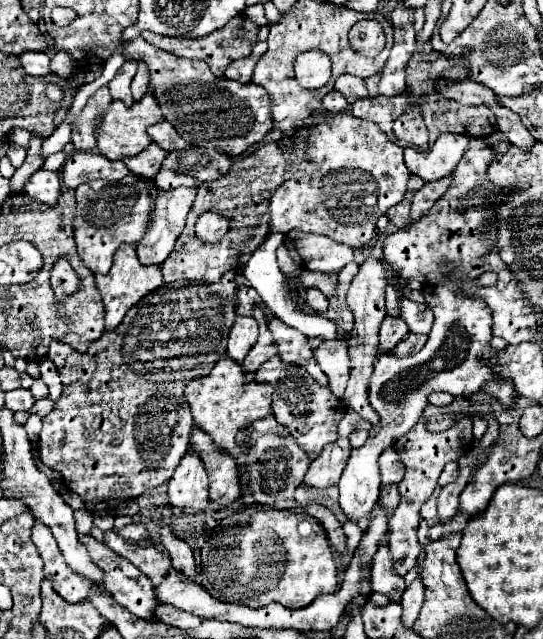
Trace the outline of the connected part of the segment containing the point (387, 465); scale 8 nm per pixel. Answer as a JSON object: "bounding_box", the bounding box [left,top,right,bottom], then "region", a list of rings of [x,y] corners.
{"bounding_box":[380,448,404,484],"region":[[[394,448],[384,450],[384,454],[380,456],[380,474],[382,474],[382,484],[398,484],[404,478],[404,464],[400,460],[400,456],[396,454]]]}

